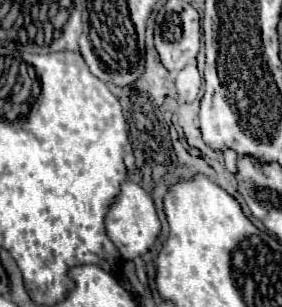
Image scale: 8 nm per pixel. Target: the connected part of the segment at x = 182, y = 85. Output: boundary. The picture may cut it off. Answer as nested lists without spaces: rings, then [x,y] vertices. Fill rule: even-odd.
[[[188,64],[184,70],[178,72],[176,76],[176,90],[186,102],[194,102],[202,86],[202,76],[196,68],[196,64]]]

